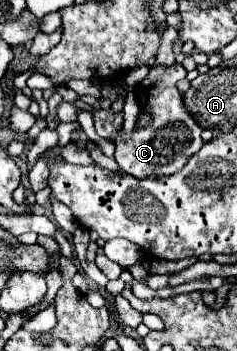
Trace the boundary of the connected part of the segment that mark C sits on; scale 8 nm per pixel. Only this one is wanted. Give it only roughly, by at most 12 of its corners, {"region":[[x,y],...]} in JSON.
{"region":[[181,64],[157,66],[137,86],[145,130],[95,110],[95,130],[115,142],[119,168],[169,176],[203,146],[177,82]]}

